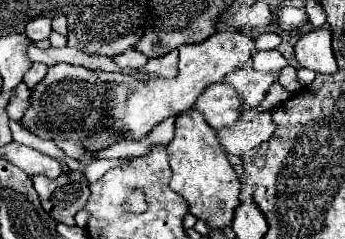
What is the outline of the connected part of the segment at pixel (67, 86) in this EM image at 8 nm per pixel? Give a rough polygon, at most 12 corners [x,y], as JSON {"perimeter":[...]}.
{"perimeter":[[255,41],[181,45],[179,73],[139,82],[55,63],[19,123],[41,139],[103,129],[141,141],[243,67]]}

